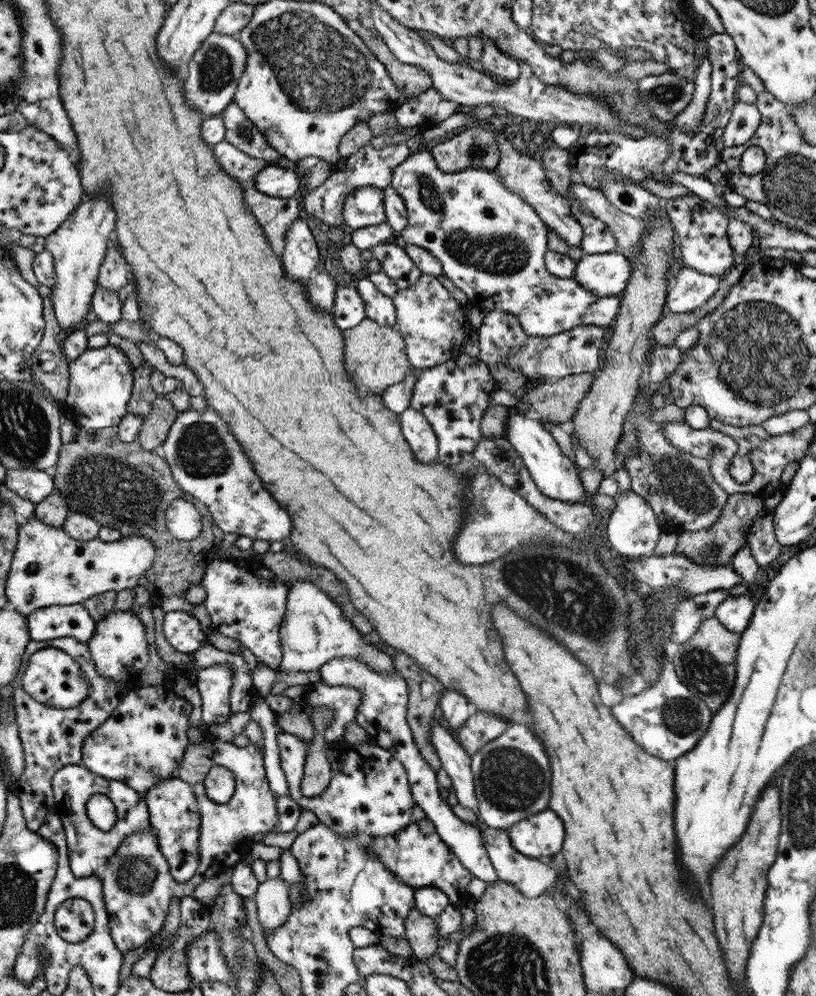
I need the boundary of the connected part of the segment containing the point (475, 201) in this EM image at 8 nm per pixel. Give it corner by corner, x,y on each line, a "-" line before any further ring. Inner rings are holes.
427,146
412,153
394,171
391,186
404,199
408,225
400,233
408,243
430,251
443,264
443,275
468,297
471,307
484,312
504,311
516,316
532,336
548,337
579,324
604,328
618,314
621,294
594,296
573,278
560,278
545,267
549,230
538,213
515,192
504,188
493,169
465,168
458,172
440,170

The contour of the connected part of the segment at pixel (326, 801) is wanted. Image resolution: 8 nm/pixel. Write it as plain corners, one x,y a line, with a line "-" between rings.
279,731
277,743
280,766
288,783
288,796
292,797
302,810
310,809
315,812
320,821
335,829
341,837
351,837
360,833
370,837
385,837
406,828
412,822
415,800
407,770
391,752
381,746
370,740
352,745
344,738
327,742
323,749
332,765
331,781
322,794
308,797
302,793
302,780
310,745
284,731

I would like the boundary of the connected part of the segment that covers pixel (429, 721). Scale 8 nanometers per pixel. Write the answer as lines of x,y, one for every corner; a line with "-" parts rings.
396,650
393,665
408,683
407,719
415,738
414,742
428,764
437,772
442,766
440,757
431,743
431,726
438,723
434,720
434,710
439,706
440,691
444,690
443,684
435,676
430,676
412,657
405,655
402,651

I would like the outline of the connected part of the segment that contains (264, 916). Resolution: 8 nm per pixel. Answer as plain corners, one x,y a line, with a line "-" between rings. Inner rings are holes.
278,875
259,884
252,896
258,907
258,920
264,936
288,922
293,908
288,897
289,884

